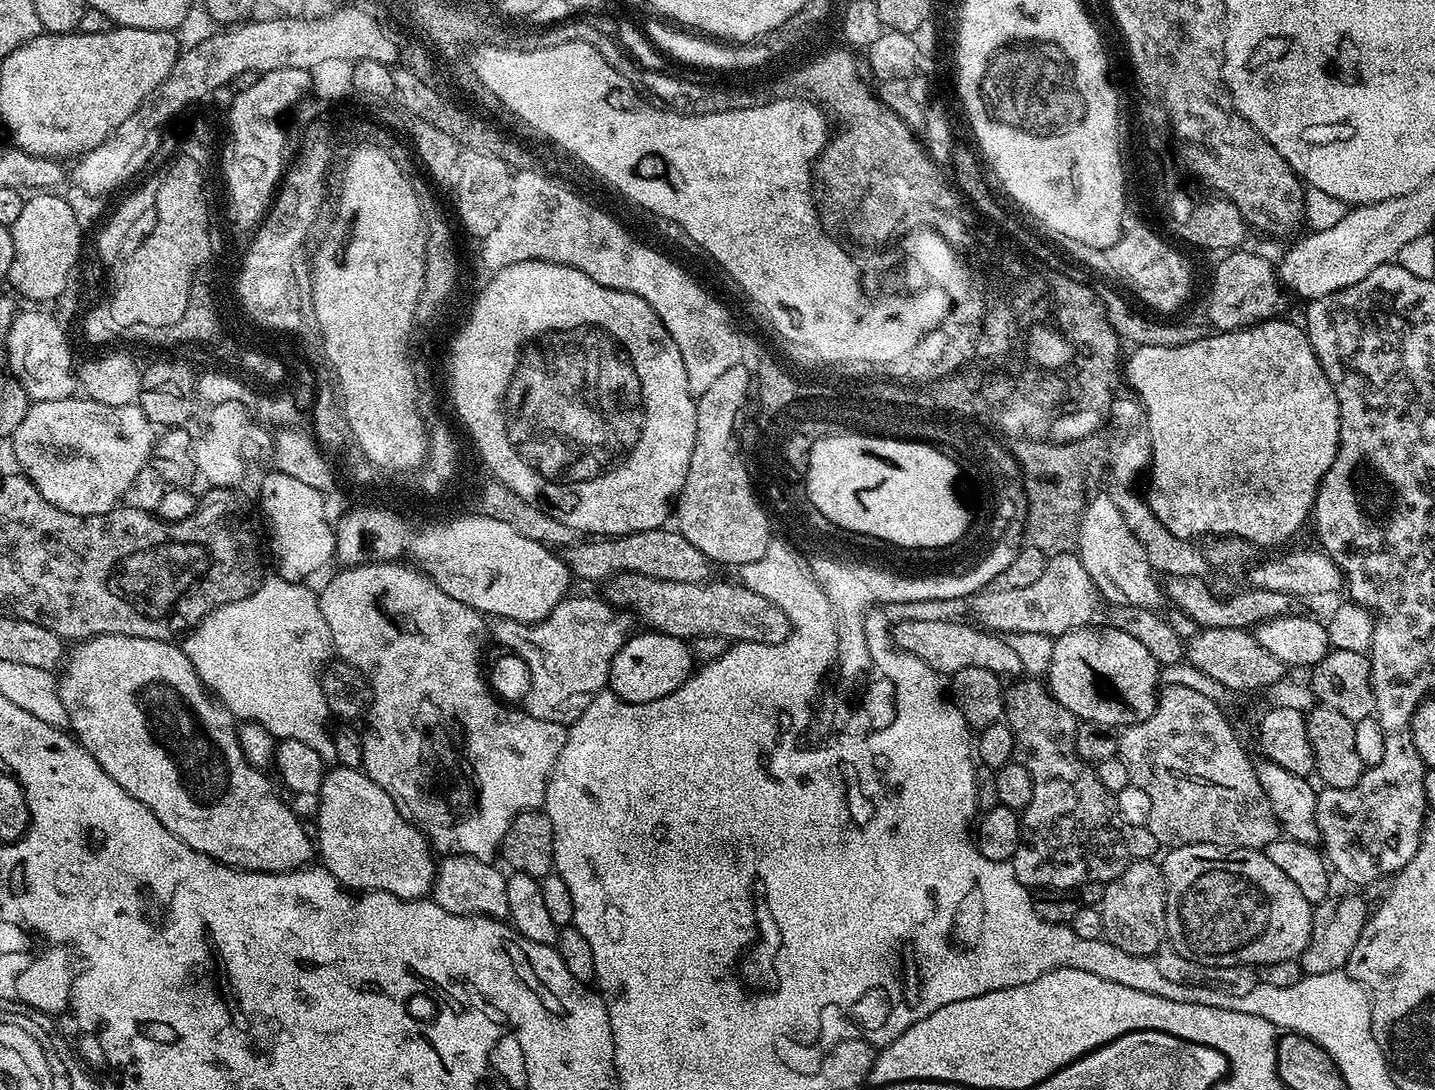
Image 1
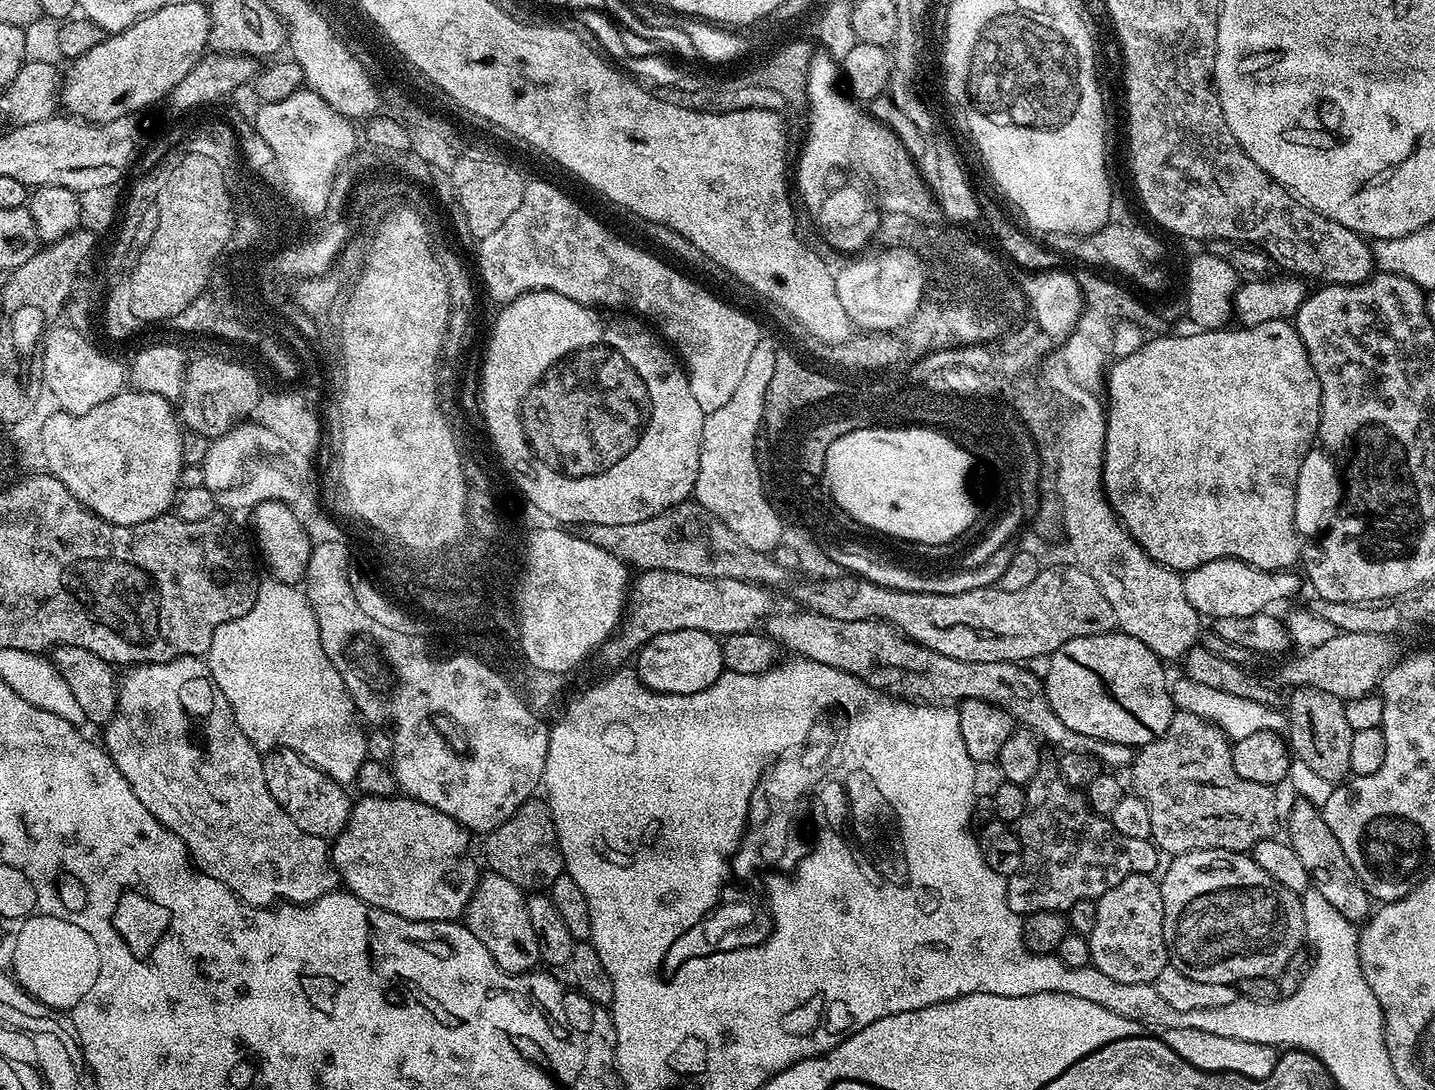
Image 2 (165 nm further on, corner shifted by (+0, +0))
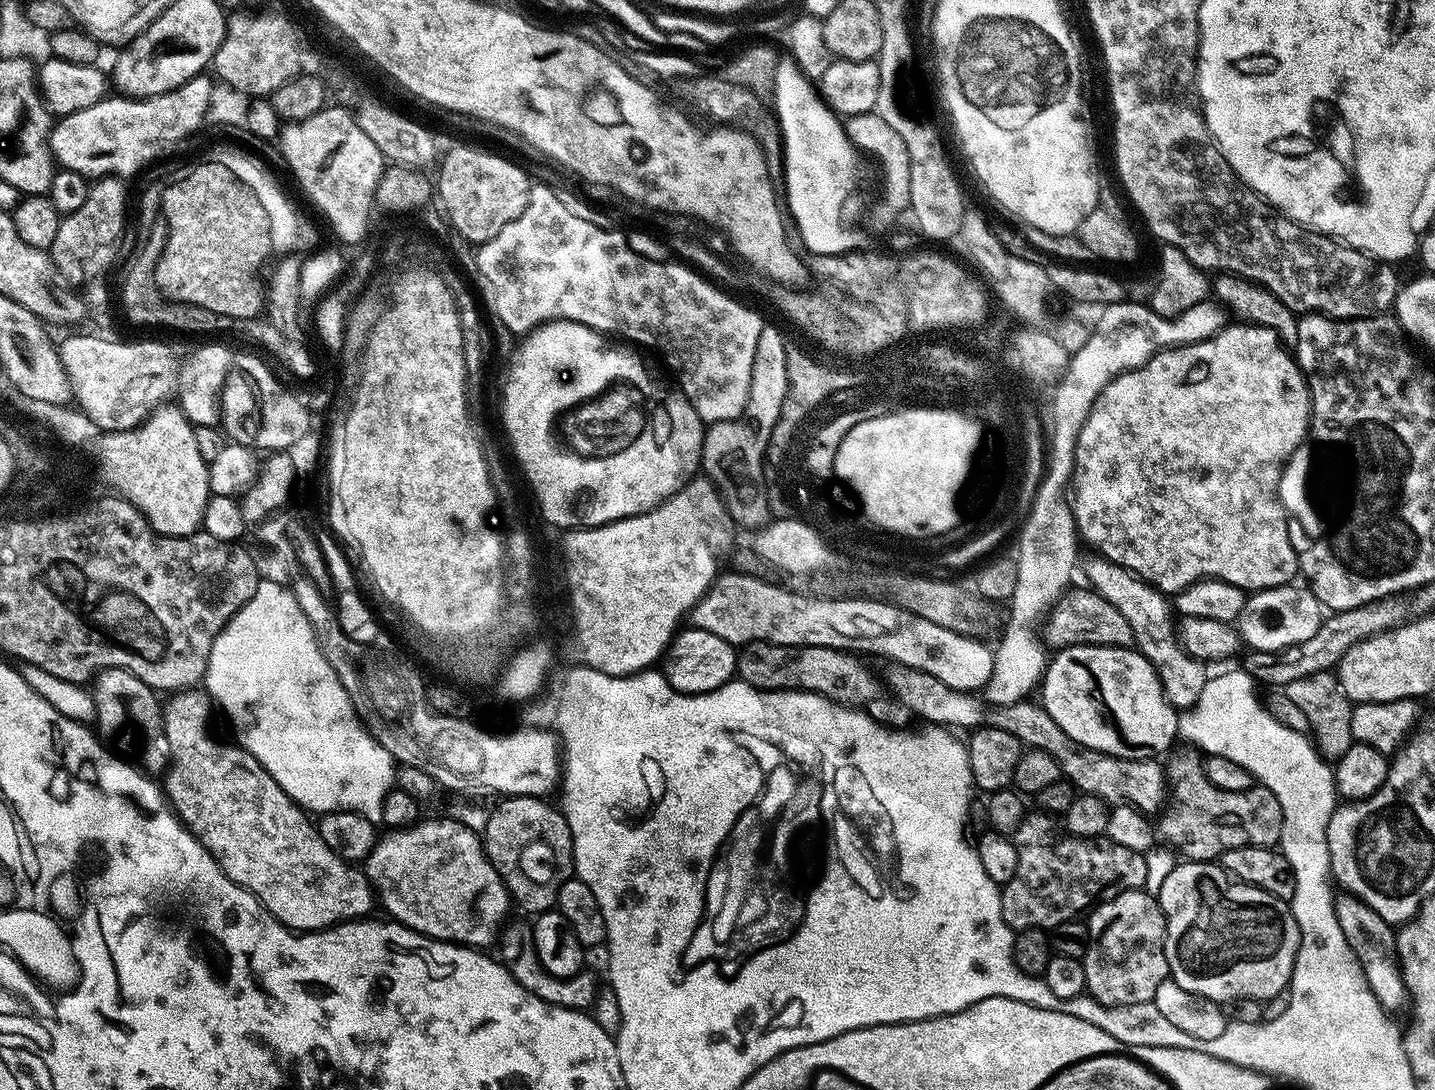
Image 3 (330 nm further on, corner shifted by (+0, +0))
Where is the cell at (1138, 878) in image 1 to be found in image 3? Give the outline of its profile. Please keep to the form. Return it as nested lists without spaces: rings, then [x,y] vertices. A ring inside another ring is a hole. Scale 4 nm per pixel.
[[[1138,888],[1099,901],[1087,913],[1090,942],[1084,955],[1086,992],[1111,1008],[1151,1004],[1158,986],[1169,979],[1166,962],[1166,918],[1153,893]]]

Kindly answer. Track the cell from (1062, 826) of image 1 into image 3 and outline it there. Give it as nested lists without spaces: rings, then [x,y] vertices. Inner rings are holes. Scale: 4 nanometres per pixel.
[[[1025,815],[1020,829],[1010,837],[1016,845],[1018,870],[1000,893],[1000,913],[1009,928],[1016,932],[1027,928],[1051,930],[1062,922],[1077,919],[1103,899],[1114,898],[1130,888],[1144,888],[1144,853],[1126,850],[1107,838],[1079,840],[1062,835],[1061,829],[1052,825],[1053,817],[1035,815]]]

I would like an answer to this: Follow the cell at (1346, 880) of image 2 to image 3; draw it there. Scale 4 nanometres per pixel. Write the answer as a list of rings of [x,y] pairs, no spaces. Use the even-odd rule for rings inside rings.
[[[1340,894],[1336,896],[1336,913],[1338,926],[1342,926],[1342,934],[1346,934],[1346,942],[1354,950],[1358,962],[1362,966],[1362,974],[1368,983],[1368,989],[1374,994],[1381,1007],[1385,1010],[1405,1007],[1409,999],[1408,988],[1400,973],[1400,966],[1396,954],[1396,932],[1393,925],[1382,919],[1374,909],[1366,906],[1356,896]]]

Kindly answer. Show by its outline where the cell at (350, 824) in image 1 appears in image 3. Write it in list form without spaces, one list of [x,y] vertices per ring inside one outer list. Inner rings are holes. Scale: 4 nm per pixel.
[[[427,818],[404,829],[385,833],[385,836],[383,833],[377,839],[372,852],[362,864],[364,875],[371,880],[373,889],[378,893],[379,903],[382,908],[384,904],[385,910],[389,912],[385,913],[395,923],[405,924],[432,940],[446,940],[477,950],[488,950],[492,943],[495,945],[501,935],[502,925],[509,919],[510,897],[498,870],[494,870],[488,855],[484,853],[481,837],[477,833],[475,836],[466,825],[456,820]]]

